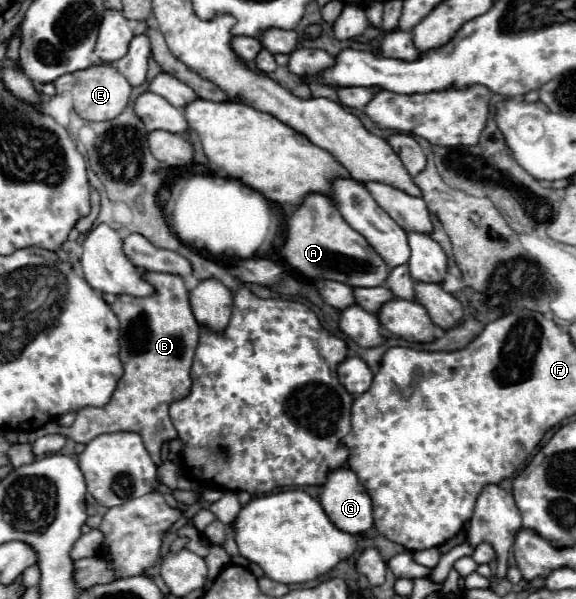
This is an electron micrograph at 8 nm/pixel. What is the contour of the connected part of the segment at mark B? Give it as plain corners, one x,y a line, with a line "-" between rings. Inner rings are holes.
139,271
143,275
143,279
147,283
151,283
155,287
155,293
149,297
133,297
133,295
119,295
115,299
115,303
111,305
113,313
117,315
119,323
121,323
121,363
123,363
123,377
117,381
115,393
111,397
111,401
105,407
83,407
77,413
77,419
71,427
61,427
56,422
51,421
43,427
29,433
29,442
33,443
40,436
52,433
61,433
65,437
75,439
77,443
89,443
91,439
95,439
97,435
103,433
117,433
117,431
129,431
129,433
137,433
141,435
151,459
159,465
161,457
161,445
169,439
177,437
177,431
169,419
169,405
175,399
181,399
189,393
191,389
191,377
189,377
189,369
191,369
191,361
199,343
199,323
193,317
191,305
189,305
189,291
183,283
183,279
179,275
171,275
171,273
151,273
151,271

